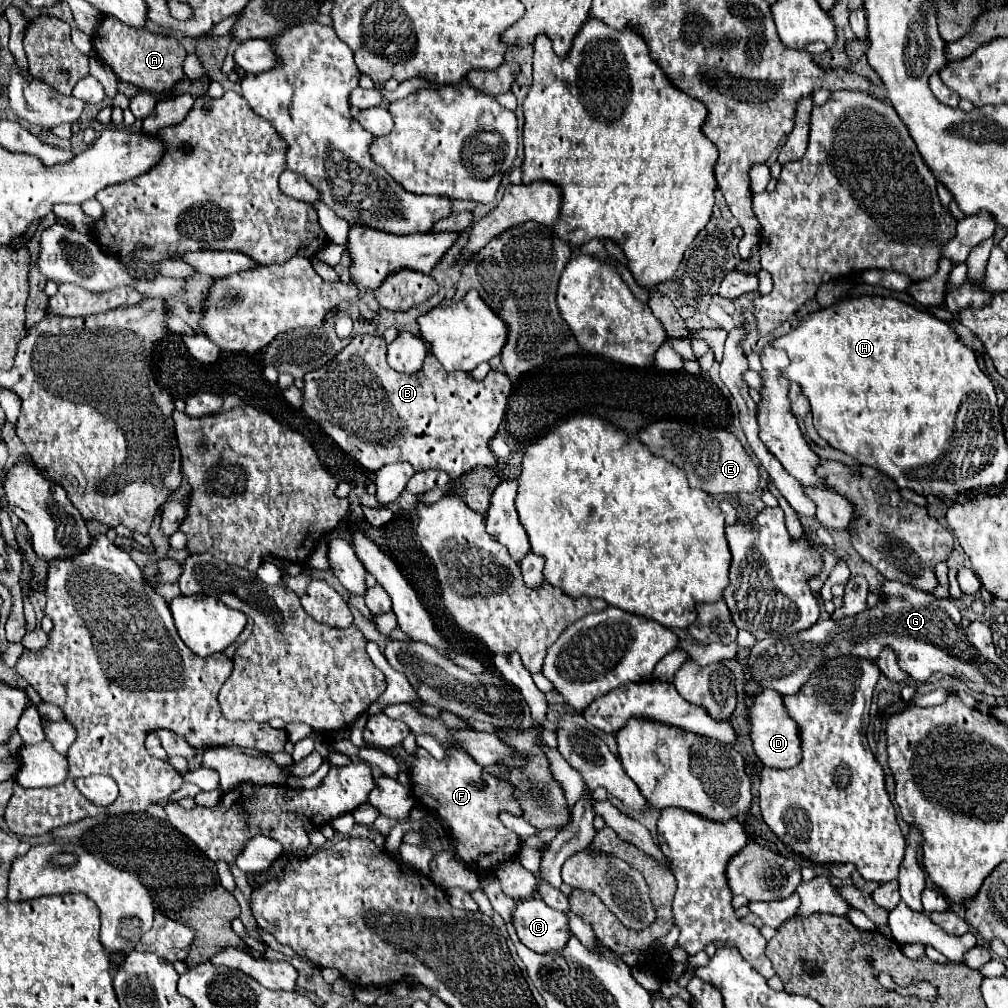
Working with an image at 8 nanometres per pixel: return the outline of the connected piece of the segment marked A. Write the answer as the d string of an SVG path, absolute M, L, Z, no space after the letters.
M104 19L94 39L100 41L94 43L100 59L124 83L132 83L146 91L166 91L172 89L184 77L182 67L184 67L186 51L174 37L162 37L146 29L134 29L118 19Z

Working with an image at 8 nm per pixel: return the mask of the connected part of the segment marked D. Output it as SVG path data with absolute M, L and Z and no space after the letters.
M764 689L754 699L754 705L748 709L748 717L752 723L750 739L754 745L754 751L766 767L790 769L802 761L802 737L800 737L798 723L788 715L786 705L784 705L784 697L778 691Z

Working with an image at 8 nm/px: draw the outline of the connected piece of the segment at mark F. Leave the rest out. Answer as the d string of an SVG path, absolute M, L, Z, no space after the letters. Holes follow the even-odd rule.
M396 745L392 747L392 755L398 761L408 763L410 781L416 789L412 791L414 799L426 805L426 809L438 813L438 817L448 825L452 851L458 855L462 863L466 863L472 871L488 873L494 867L518 857L522 841L514 831L506 829L500 821L502 811L516 817L524 815L518 799L514 797L516 787L512 783L486 773L484 767L476 763L462 747L446 749L444 761L434 759L422 747L418 747L414 755L408 755L402 745ZM480 867L484 871L480 871Z

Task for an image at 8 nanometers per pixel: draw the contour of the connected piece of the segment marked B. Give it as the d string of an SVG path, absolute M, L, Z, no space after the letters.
M354 335L352 341L336 355L334 361L328 361L324 367L320 367L320 369L310 371L310 373L304 375L304 389L302 389L304 405L302 405L302 409L310 417L310 421L314 421L328 437L332 437L332 441L344 453L348 453L350 457L354 457L368 471L378 471L380 467L384 467L388 463L408 461L416 471L440 469L440 471L446 471L452 479L458 479L460 475L470 473L474 467L496 467L498 465L498 461L496 461L494 453L490 451L488 443L490 443L492 435L498 431L498 425L502 423L502 417L504 417L504 411L506 411L506 403L508 403L510 391L512 391L512 381L510 381L510 377L504 371L490 371L484 377L484 381L476 381L470 373L464 373L464 371L454 371L454 373L444 371L444 367L438 363L438 359L434 359L432 351L426 353L426 359L424 359L424 365L422 365L420 371L416 371L416 373L398 373L398 371L394 371L386 363L386 341L384 341L384 337L378 337L378 335Z

